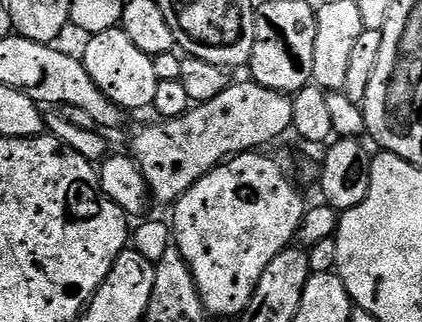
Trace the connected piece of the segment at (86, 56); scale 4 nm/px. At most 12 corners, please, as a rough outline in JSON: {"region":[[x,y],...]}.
{"region":[[122,28],[86,38],[85,71],[124,111],[157,95],[153,59]]}

